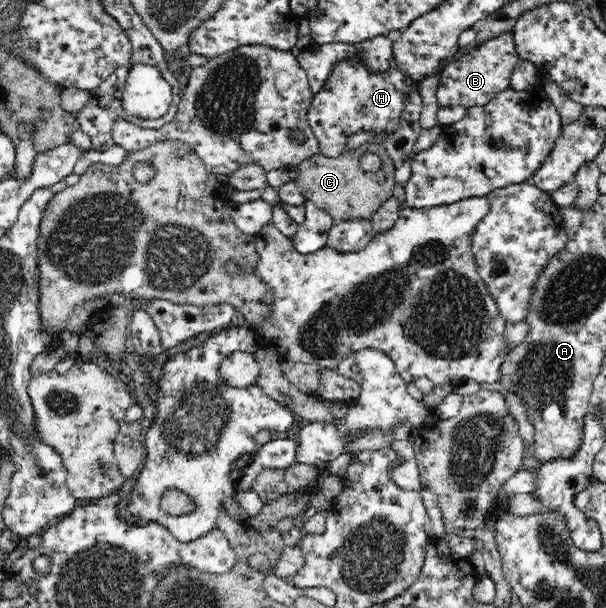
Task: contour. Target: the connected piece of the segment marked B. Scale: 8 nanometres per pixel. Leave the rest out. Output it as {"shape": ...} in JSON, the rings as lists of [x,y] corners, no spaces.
{"shape":[[[511,31],[484,41],[458,60],[453,59],[447,68],[442,69],[436,85],[436,103],[447,109],[456,105],[468,108],[487,105],[496,93],[510,88],[510,79],[520,58]]]}

